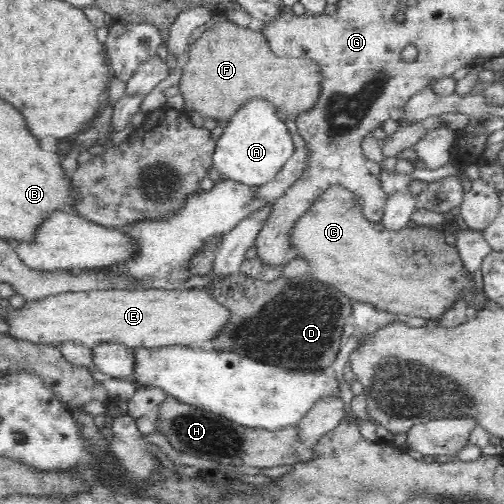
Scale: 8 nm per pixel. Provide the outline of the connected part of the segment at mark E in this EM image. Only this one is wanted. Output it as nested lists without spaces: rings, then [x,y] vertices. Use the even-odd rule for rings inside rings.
[[[209,287],[192,288],[191,290],[142,289],[134,290],[89,290],[89,292],[66,292],[27,302],[20,312],[11,312],[7,316],[10,326],[8,335],[16,339],[25,339],[34,343],[60,345],[70,341],[92,347],[101,343],[116,342],[124,346],[154,347],[160,346],[196,346],[206,340],[220,336],[232,317],[230,308],[222,305],[210,295]]]

